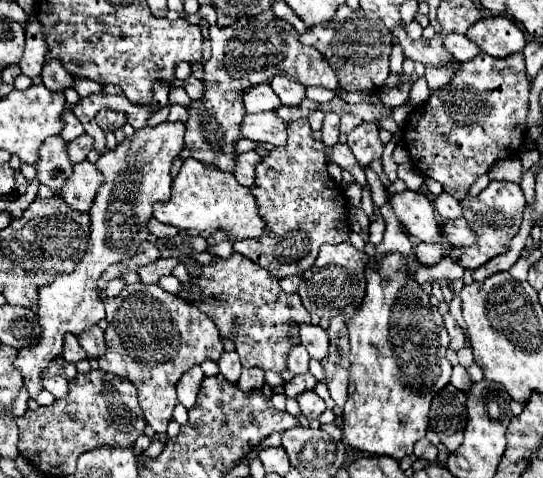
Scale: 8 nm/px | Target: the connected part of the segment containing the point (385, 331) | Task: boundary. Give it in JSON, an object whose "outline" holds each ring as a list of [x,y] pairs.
{"outline":[[[398,252],[388,254],[376,272],[366,268],[366,282],[364,304],[348,320],[350,368],[342,434],[356,450],[402,460],[412,454],[414,442],[426,436],[430,402],[450,382],[452,366],[446,360],[450,336],[442,314],[408,276]]]}

